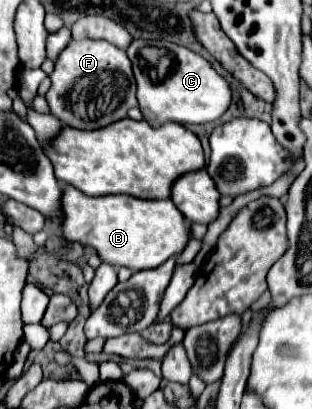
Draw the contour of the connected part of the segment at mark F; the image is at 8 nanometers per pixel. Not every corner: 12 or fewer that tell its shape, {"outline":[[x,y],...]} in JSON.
{"outline":[[72,40],[46,94],[94,130],[138,106],[132,66],[106,40]]}

